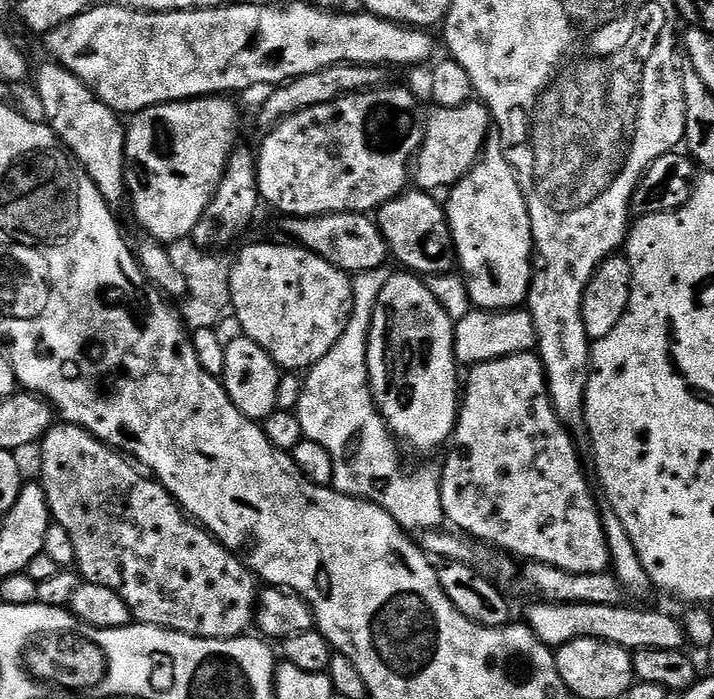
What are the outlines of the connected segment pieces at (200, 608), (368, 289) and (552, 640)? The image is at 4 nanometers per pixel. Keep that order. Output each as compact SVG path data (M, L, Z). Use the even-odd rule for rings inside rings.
M53 423L44 439L40 441L38 451L40 451L40 477L38 480L48 499L51 519L55 523L61 524L66 529L66 534L70 534L70 542L74 542L75 571L87 583L106 586L110 590L114 590L114 594L118 594L118 598L122 598L122 602L132 611L133 621L152 624L155 628L169 628L172 632L181 632L187 636L201 636L207 640L229 640L235 636L245 635L253 627L258 603L257 577L252 575L251 570L238 559L235 552L222 547L205 528L200 527L195 520L189 518L184 509L176 503L176 499L160 485L159 480L141 471L127 455L121 454L111 443L105 443L98 439L93 432L79 428L76 424Z
M387 267L357 272L352 276L352 313L334 346L318 361L307 369L303 377L304 389L295 413L304 431L304 439L326 446L334 462L334 478L331 487L336 491L354 496L357 500L369 500L377 504L386 514L398 522L398 526L409 534L431 532L445 523L442 510L442 490L440 489L441 469L424 468L421 472L404 472L400 465L400 452L397 441L384 419L380 416L376 404L372 401L372 389L368 386L368 332L372 329L372 311L376 309L378 294L386 286L390 275Z
M536 602L528 612L527 627L540 639L555 650L571 640L590 638L610 642L614 646L622 646L629 650L653 648L654 650L681 651L685 647L686 637L683 623L664 612L651 612L648 606L590 606L589 604L553 604Z

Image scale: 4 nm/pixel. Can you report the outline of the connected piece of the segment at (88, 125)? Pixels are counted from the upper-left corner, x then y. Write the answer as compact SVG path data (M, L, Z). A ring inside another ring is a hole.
M47 62L40 69L35 69L36 92L40 95L40 108L44 111L43 119L46 121L52 133L64 143L64 147L76 157L76 160L90 174L94 186L102 194L102 198L110 205L125 203L126 200L126 165L124 163L124 138L125 125L120 125L121 117L110 106L106 106L98 99L87 86L77 78L70 70L55 62Z

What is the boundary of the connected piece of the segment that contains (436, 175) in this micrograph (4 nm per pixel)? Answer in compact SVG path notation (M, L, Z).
M469 102L457 108L431 109L424 125L424 142L414 161L414 184L417 189L436 194L439 188L451 189L472 169L490 135L488 108L479 102Z

